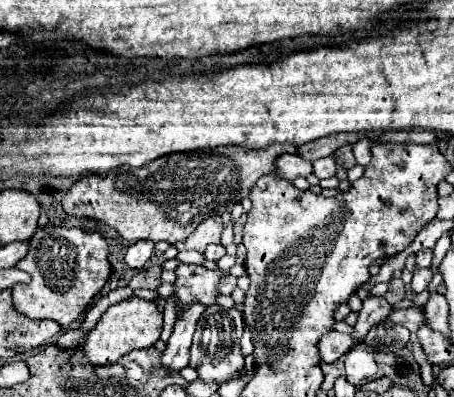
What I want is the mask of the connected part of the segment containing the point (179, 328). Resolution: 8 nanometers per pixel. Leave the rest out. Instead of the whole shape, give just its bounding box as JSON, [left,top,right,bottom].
[161,305,203,371]

